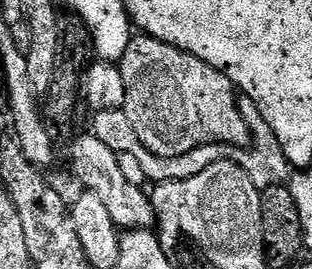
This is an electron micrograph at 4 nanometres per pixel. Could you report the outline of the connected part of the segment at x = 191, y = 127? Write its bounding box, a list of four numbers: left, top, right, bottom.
[119,35,251,157]

